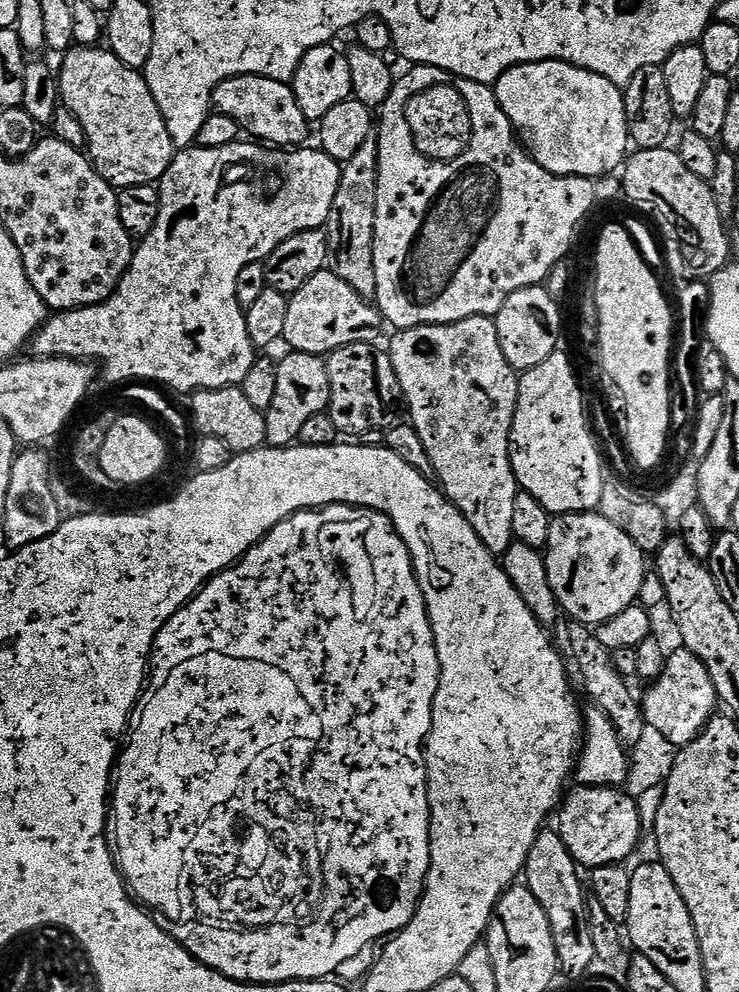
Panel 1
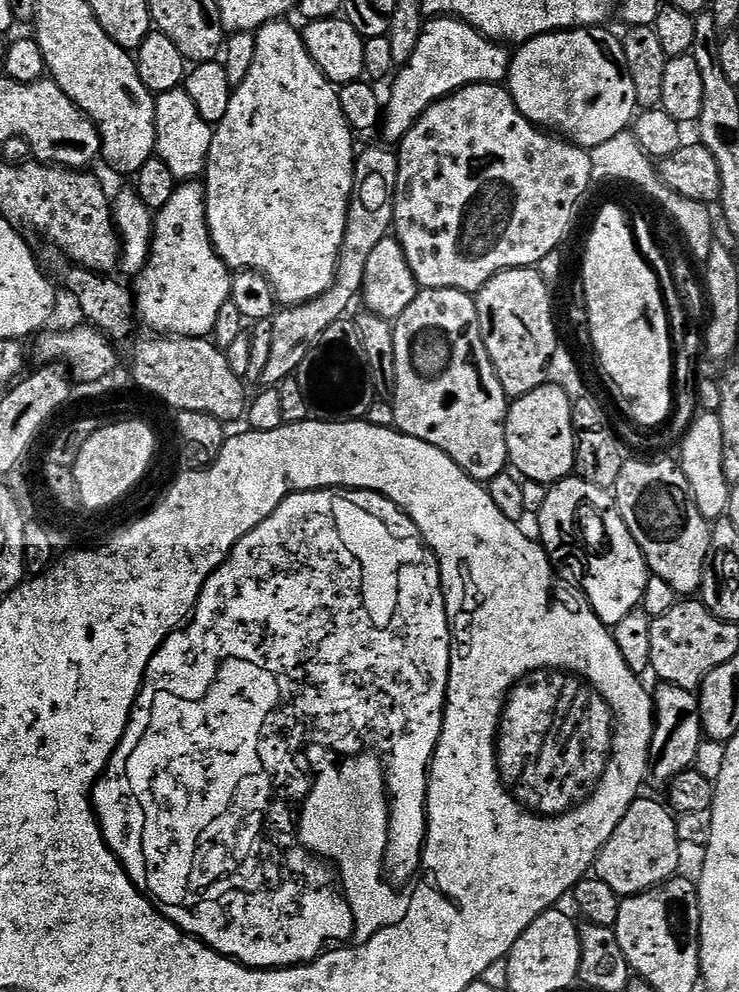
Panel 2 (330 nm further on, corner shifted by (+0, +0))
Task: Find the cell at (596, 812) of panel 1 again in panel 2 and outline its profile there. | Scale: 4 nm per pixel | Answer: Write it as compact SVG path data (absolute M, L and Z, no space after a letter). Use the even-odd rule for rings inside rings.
M637 798L626 810L626 818L618 822L614 834L610 834L610 842L602 846L602 850L596 856L594 865L595 879L606 882L610 890L614 890L623 898L626 896L636 896L639 892L645 892L651 888L657 888L659 884L664 884L667 880L673 879L680 868L680 836L676 833L677 817L662 803L656 800L644 800Z

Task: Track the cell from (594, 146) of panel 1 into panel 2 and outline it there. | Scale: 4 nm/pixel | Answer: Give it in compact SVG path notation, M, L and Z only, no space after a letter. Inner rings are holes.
M581 26L535 36L519 45L508 62L506 87L518 111L537 128L585 150L629 131L638 112L624 45L606 29Z

